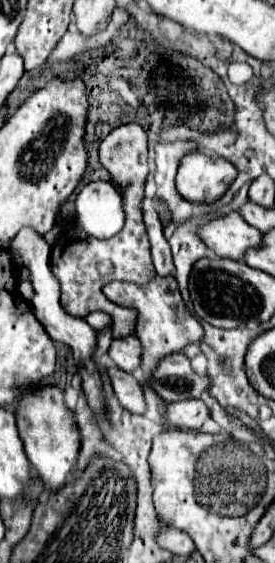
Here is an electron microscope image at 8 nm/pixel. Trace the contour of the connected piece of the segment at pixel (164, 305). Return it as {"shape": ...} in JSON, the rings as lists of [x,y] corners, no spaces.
{"shape":[[[154,276],[146,286],[136,286],[132,282],[110,282],[102,288],[102,292],[116,304],[120,306],[132,306],[138,310],[138,322],[136,322],[136,336],[140,338],[144,346],[144,356],[142,356],[142,370],[144,378],[152,378],[152,370],[156,370],[156,362],[160,358],[174,354],[188,344],[200,342],[204,336],[202,324],[192,316],[180,296],[178,284],[172,276]]]}

